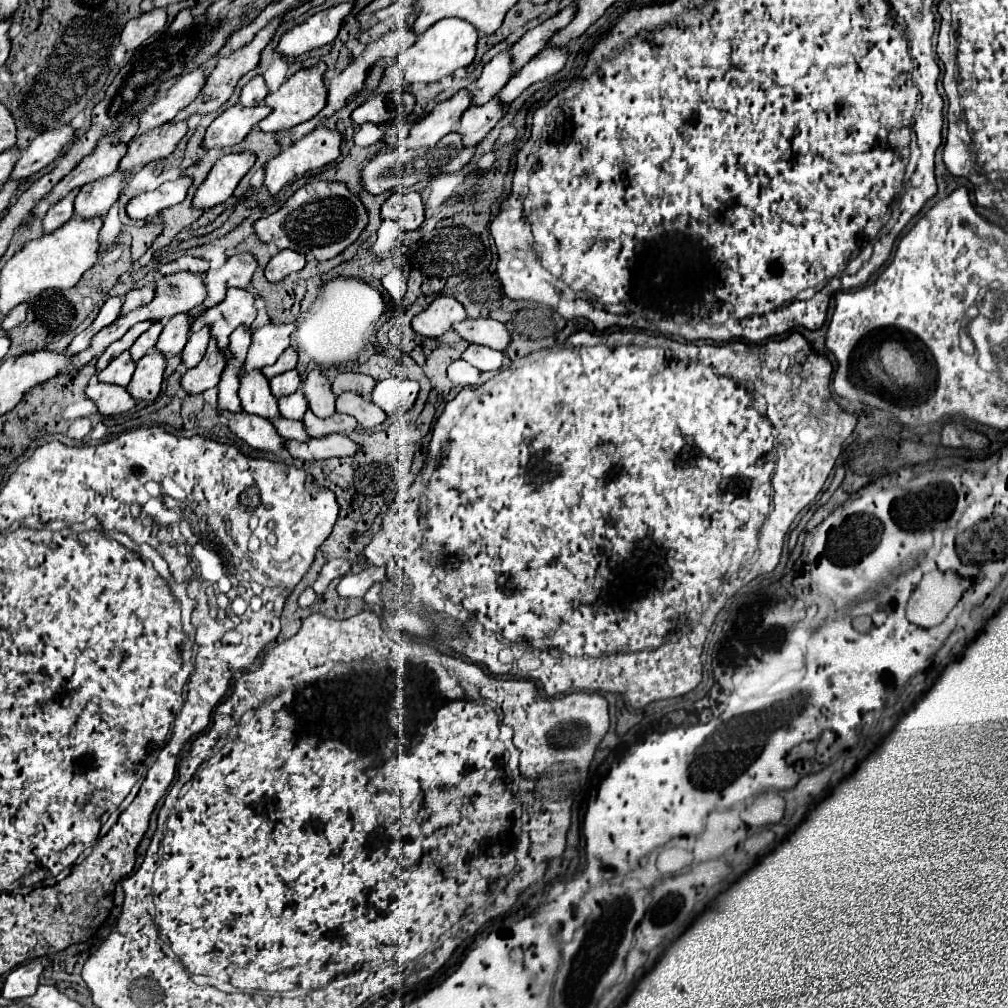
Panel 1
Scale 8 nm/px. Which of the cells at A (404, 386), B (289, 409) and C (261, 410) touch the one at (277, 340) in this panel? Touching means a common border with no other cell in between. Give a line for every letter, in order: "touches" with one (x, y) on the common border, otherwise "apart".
A: apart
B: apart
C: touches (251, 370)

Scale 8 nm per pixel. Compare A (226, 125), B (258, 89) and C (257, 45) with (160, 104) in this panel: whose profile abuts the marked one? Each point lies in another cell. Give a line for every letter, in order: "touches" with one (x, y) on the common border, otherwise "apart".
A: apart
B: apart
C: touches (191, 101)

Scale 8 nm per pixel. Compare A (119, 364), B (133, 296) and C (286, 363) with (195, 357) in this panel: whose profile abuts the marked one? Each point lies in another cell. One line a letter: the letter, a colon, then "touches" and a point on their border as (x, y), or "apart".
A: apart
B: apart
C: apart

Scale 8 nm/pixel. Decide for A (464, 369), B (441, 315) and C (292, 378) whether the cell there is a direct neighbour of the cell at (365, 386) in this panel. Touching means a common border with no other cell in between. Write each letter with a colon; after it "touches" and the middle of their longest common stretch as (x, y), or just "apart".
A: apart
B: apart
C: apart

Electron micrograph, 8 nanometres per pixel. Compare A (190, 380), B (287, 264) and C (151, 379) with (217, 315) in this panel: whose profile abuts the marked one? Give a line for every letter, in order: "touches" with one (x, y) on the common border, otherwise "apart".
A: touches (219, 348)
B: apart
C: apart

